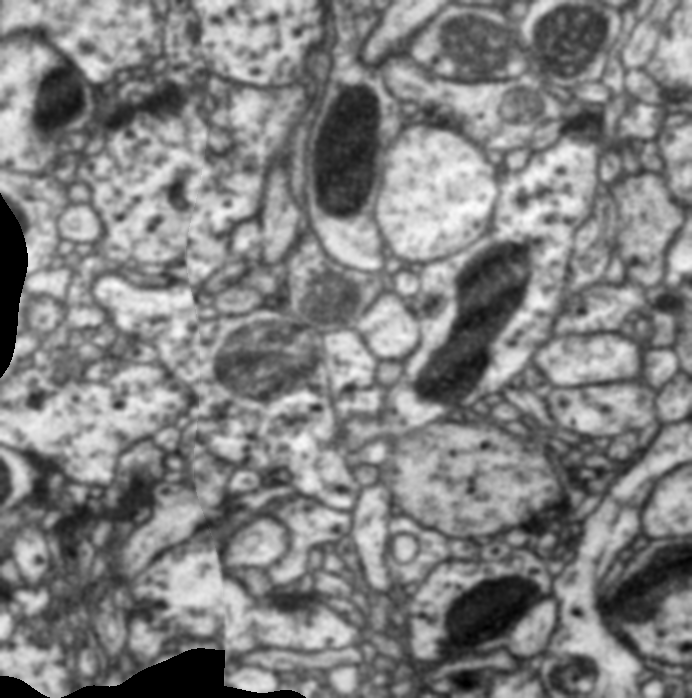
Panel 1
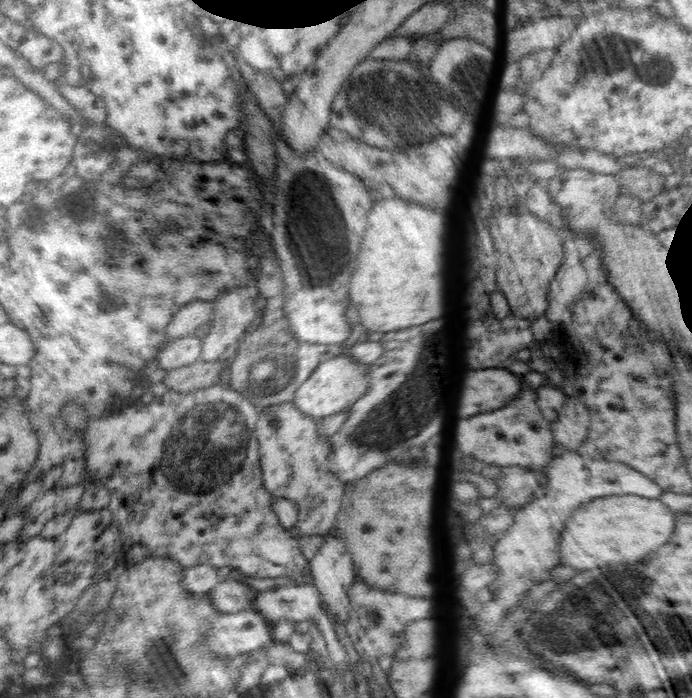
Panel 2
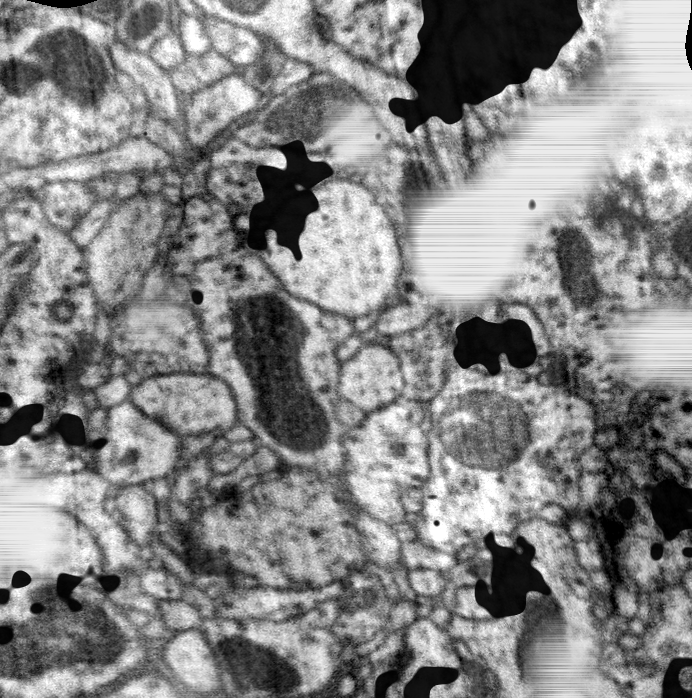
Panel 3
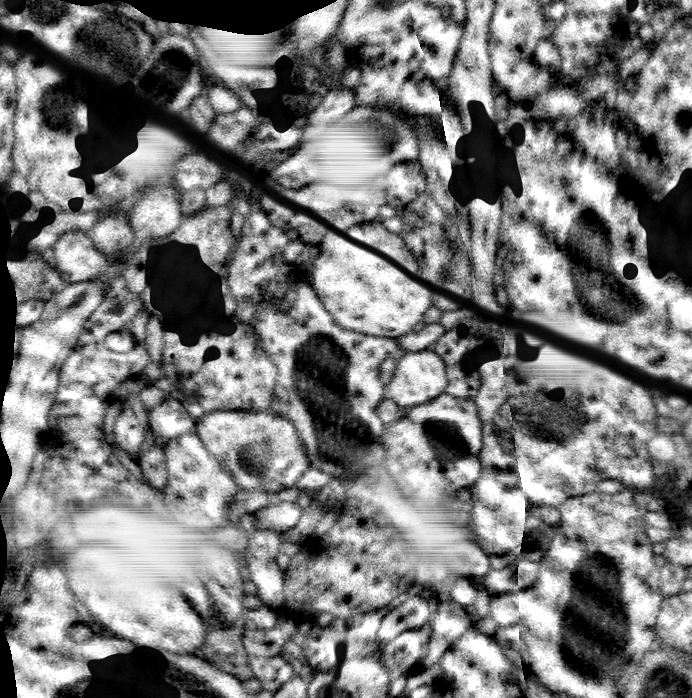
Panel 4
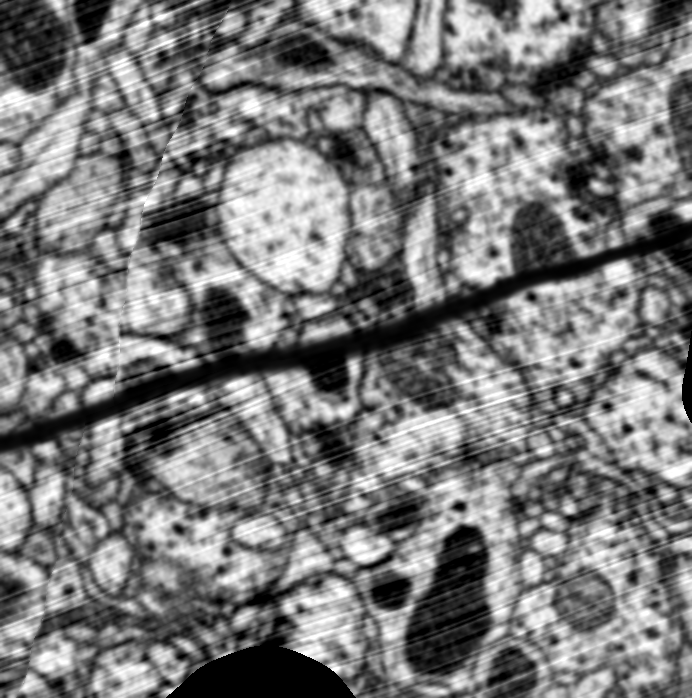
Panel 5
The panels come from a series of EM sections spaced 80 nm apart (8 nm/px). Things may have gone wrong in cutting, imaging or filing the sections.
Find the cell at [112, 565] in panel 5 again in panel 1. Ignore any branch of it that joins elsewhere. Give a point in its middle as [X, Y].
[529, 637]

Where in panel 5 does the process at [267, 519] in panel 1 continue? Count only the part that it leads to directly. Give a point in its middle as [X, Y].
[360, 545]

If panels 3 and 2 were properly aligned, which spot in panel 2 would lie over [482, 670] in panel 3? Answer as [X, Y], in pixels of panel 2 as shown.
[248, 696]

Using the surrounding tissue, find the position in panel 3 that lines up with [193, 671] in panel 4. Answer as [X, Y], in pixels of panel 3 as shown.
[89, 603]

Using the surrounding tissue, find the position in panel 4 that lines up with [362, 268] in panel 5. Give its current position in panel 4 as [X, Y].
[446, 307]

